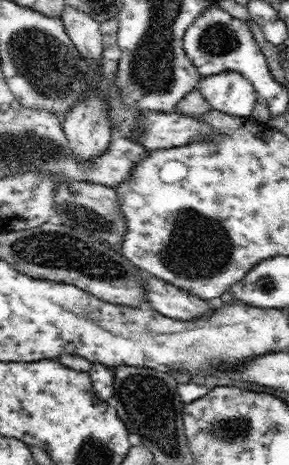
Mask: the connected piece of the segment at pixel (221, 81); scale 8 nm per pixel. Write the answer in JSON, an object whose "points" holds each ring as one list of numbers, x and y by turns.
{"points":[[230,70,201,77,198,90,212,109,241,117,250,117,258,96,249,80]]}

